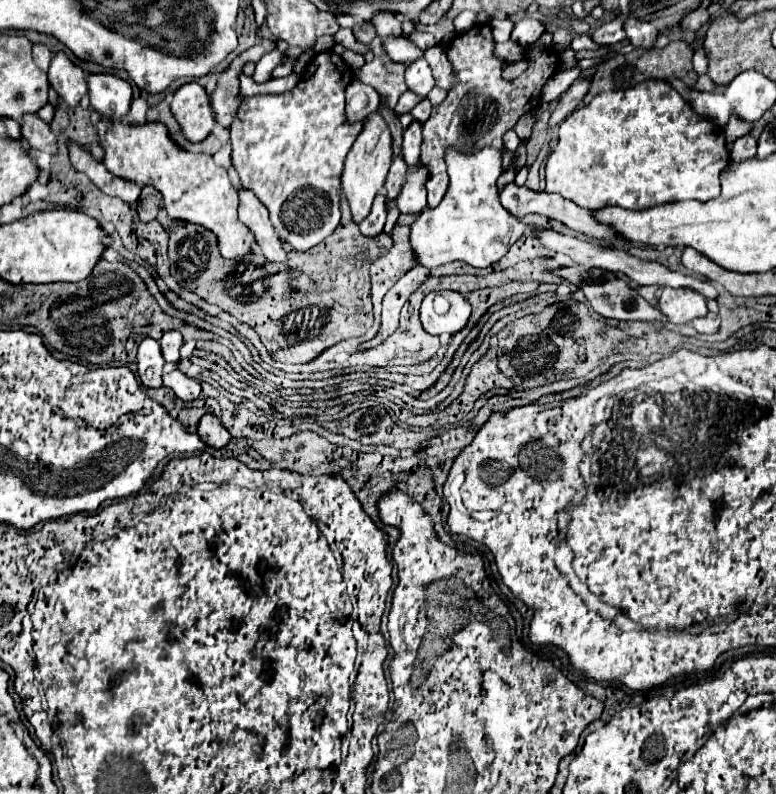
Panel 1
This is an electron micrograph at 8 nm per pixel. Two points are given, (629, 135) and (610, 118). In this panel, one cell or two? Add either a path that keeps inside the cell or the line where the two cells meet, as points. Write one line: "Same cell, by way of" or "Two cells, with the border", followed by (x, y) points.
Same cell, by way of (618, 131)

